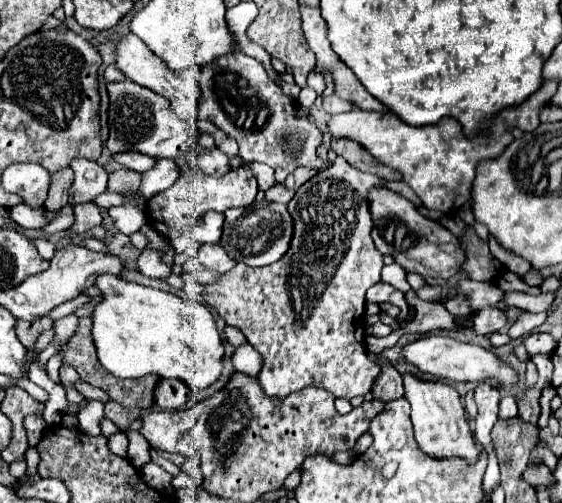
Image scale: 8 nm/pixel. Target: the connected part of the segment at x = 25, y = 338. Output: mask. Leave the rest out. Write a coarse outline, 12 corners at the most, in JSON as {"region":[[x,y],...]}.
{"region":[[49,316],[37,324],[17,320],[17,336],[31,352],[39,334],[51,326]]}

